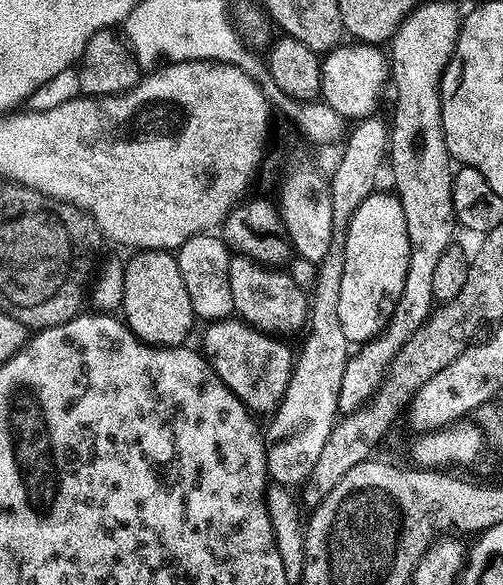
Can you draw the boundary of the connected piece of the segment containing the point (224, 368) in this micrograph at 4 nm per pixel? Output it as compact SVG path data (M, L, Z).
M238 319L212 321L205 328L200 349L223 383L255 414L277 409L294 374L295 354L282 342L285 340Z

